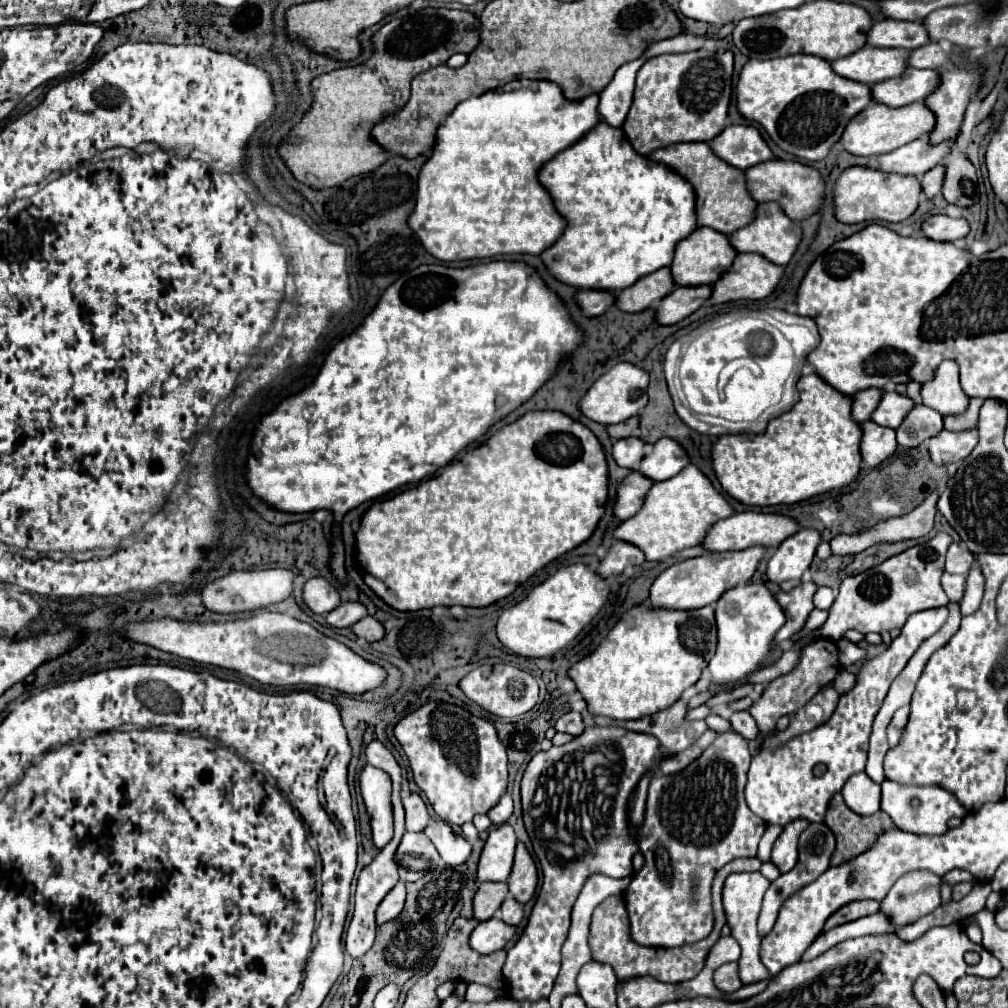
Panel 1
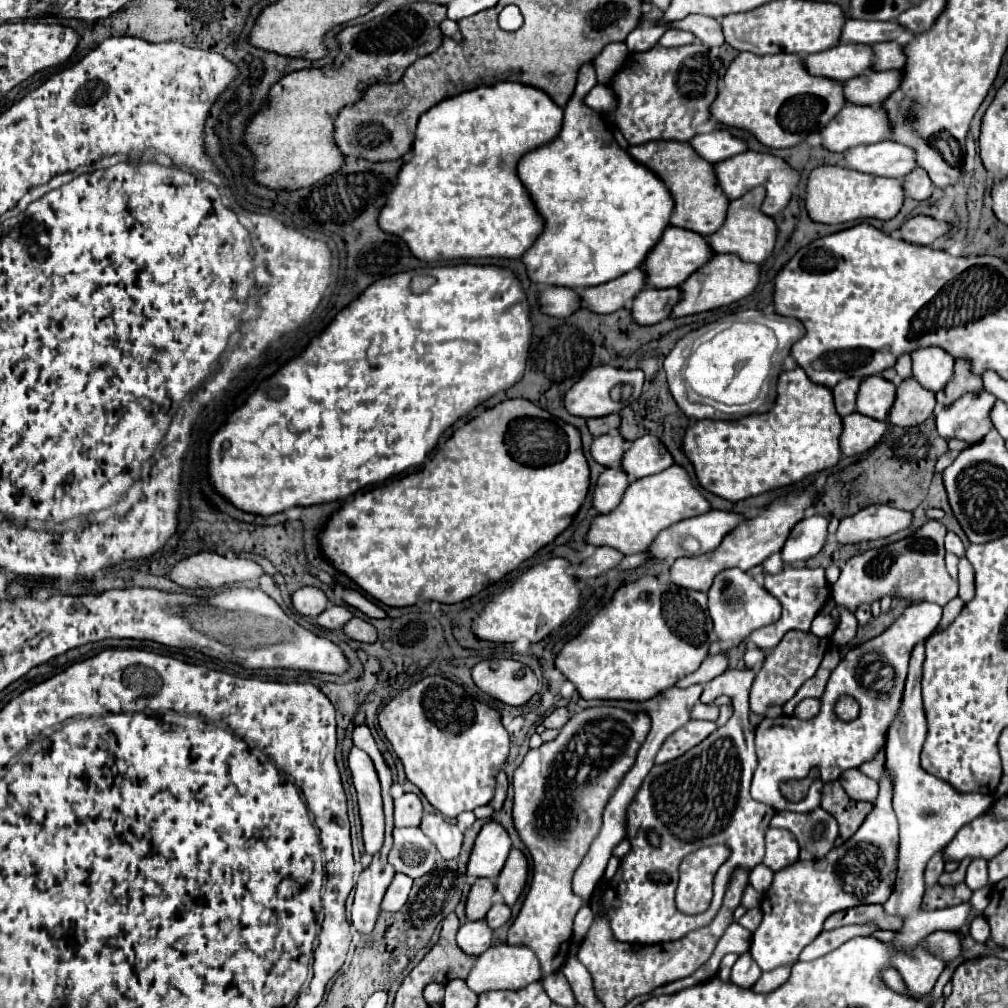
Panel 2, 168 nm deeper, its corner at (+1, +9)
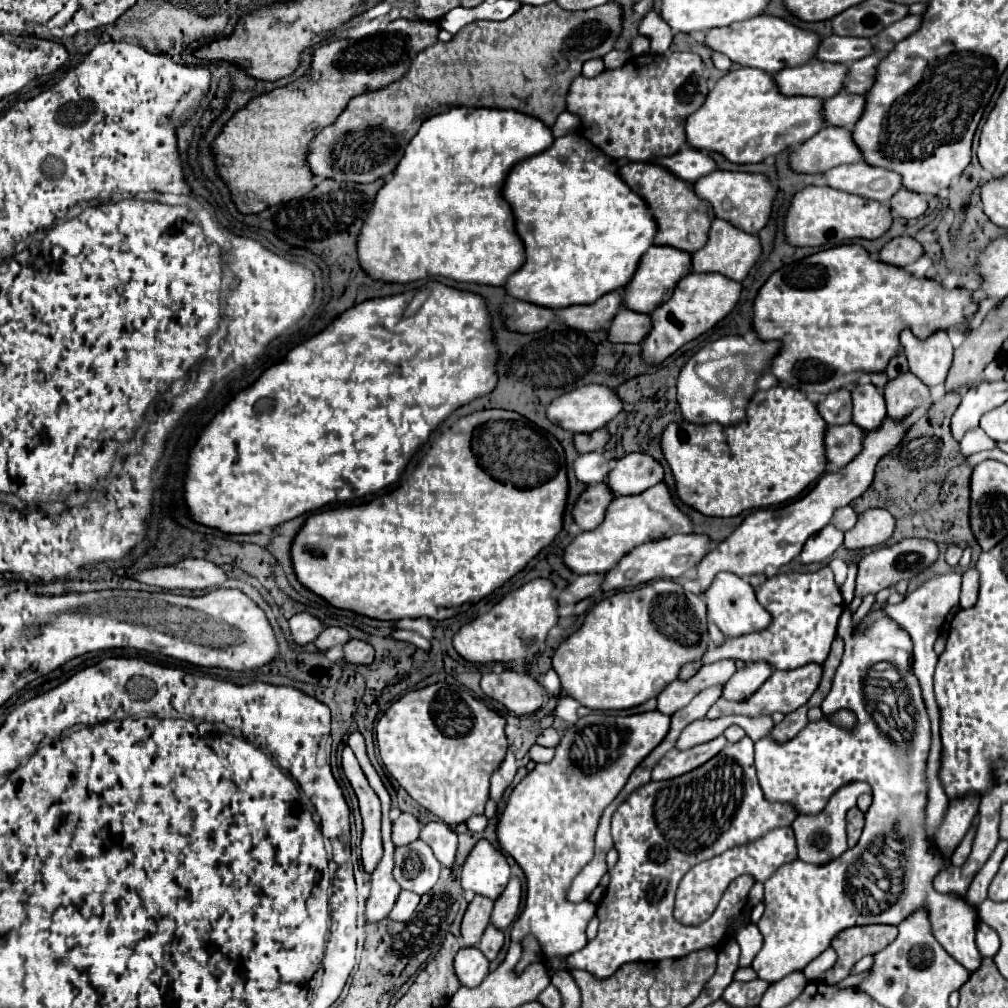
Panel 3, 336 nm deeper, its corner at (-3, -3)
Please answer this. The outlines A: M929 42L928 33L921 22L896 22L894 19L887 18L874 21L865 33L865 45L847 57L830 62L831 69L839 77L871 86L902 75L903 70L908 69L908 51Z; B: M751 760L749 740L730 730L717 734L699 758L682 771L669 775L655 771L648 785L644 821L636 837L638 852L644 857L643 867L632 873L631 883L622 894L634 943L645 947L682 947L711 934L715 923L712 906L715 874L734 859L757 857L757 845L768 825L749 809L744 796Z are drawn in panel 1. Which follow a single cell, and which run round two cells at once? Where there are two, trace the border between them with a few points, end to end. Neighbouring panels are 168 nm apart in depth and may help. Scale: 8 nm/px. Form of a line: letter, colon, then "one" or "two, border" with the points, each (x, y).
A: two, border (865, 45), (887, 47), (908, 50)
B: one

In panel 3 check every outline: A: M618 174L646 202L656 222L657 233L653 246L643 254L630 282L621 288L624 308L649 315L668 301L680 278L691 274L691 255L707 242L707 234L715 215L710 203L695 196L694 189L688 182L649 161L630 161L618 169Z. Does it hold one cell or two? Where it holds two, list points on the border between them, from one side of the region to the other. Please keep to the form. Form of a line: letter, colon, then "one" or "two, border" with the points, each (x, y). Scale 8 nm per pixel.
A: two, border (653, 245), (671, 245), (674, 248), (682, 249), (691, 254)

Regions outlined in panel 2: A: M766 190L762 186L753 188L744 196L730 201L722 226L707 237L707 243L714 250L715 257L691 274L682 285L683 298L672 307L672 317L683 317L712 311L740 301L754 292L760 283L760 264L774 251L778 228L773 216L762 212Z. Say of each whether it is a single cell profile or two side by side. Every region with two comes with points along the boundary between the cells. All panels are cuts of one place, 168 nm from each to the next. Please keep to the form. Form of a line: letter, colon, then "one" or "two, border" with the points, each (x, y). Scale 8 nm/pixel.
A: two, border (715, 253), (731, 252), (746, 261), (759, 265)

